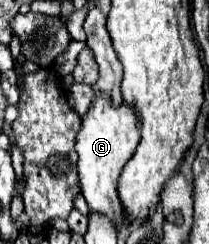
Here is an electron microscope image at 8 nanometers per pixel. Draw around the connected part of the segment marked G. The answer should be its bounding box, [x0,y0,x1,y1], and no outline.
[75,87,141,221]

